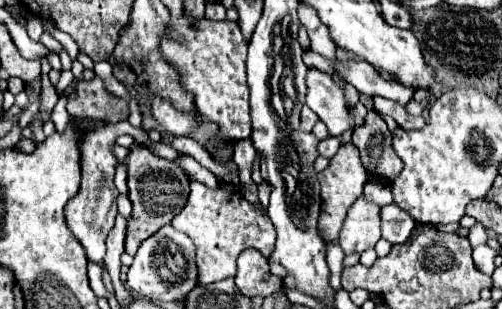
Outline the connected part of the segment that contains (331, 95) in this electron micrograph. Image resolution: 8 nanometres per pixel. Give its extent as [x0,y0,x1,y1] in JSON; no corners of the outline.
[307,70,368,136]

